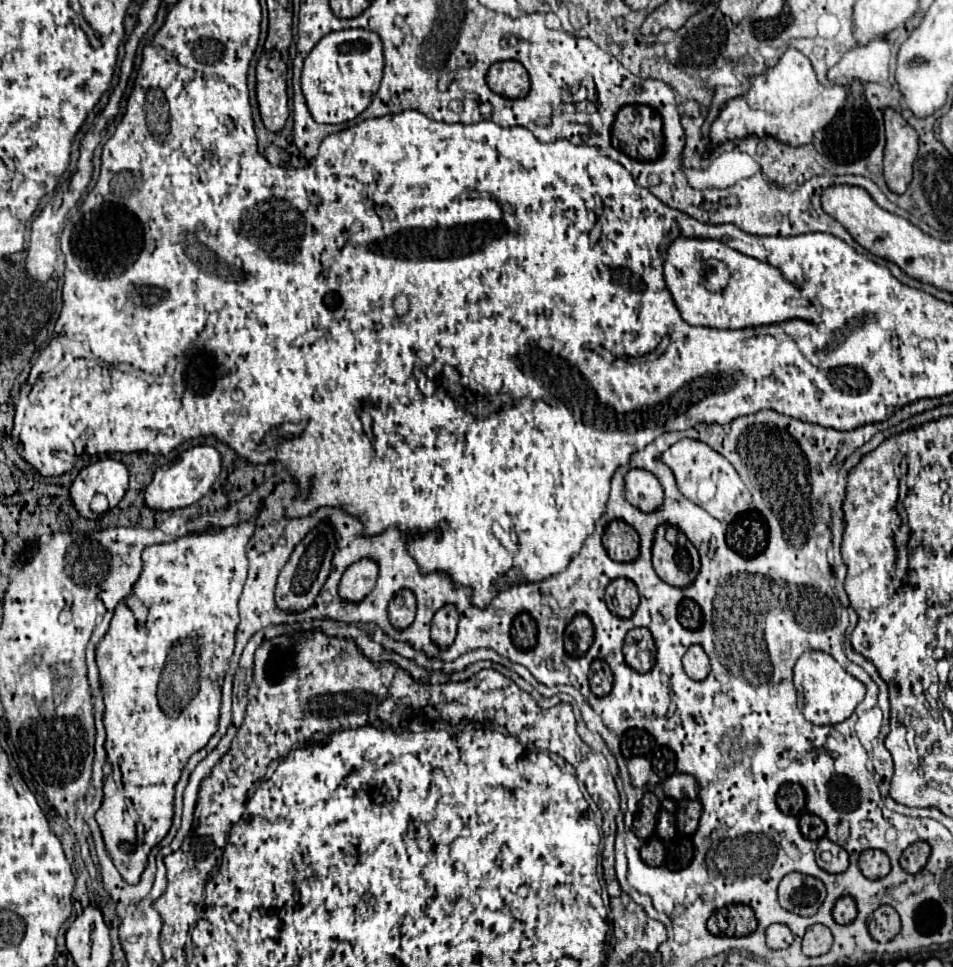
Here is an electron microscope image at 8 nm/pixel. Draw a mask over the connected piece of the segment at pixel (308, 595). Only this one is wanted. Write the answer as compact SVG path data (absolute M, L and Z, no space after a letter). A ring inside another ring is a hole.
M320 522L302 538L302 542L294 548L292 556L288 558L286 566L282 568L282 572L278 576L276 604L280 610L300 612L314 604L314 598L318 596L318 592L322 590L322 586L330 574L334 550L336 550L336 538L334 538L334 528L330 522Z

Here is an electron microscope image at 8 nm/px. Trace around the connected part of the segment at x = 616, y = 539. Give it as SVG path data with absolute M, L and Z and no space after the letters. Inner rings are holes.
M612 520L604 530L602 544L612 560L630 562L638 556L640 540L636 530L628 526L624 520Z

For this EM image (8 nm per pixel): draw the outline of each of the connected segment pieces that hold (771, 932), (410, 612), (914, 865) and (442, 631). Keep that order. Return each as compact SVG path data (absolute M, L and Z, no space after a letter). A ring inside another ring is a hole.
M770 924L766 930L768 948L788 948L792 944L792 932L786 924Z
M400 590L390 600L388 612L390 612L390 622L394 624L394 628L408 628L416 616L416 598L412 590Z
M918 840L918 842L910 844L910 846L902 852L900 866L902 866L906 872L916 874L916 872L920 872L920 870L926 866L928 856L930 856L930 844Z
M454 604L442 606L434 618L432 618L432 640L438 646L450 646L456 636L456 624L458 624L458 610Z

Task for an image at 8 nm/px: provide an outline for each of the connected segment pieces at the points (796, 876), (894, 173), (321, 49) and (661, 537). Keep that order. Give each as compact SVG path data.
M790 872L780 880L778 900L780 906L788 912L800 916L812 916L822 906L824 898L826 898L826 888L822 880L814 876Z
M888 108L886 122L886 150L884 150L884 178L892 192L902 194L912 180L912 164L918 152L918 132L902 118L900 112Z
M348 28L326 34L306 56L302 70L302 92L314 120L320 124L342 124L362 114L378 92L382 68L382 40L376 32Z
M662 524L654 534L652 566L664 582L672 586L688 586L700 572L698 550L676 526Z

